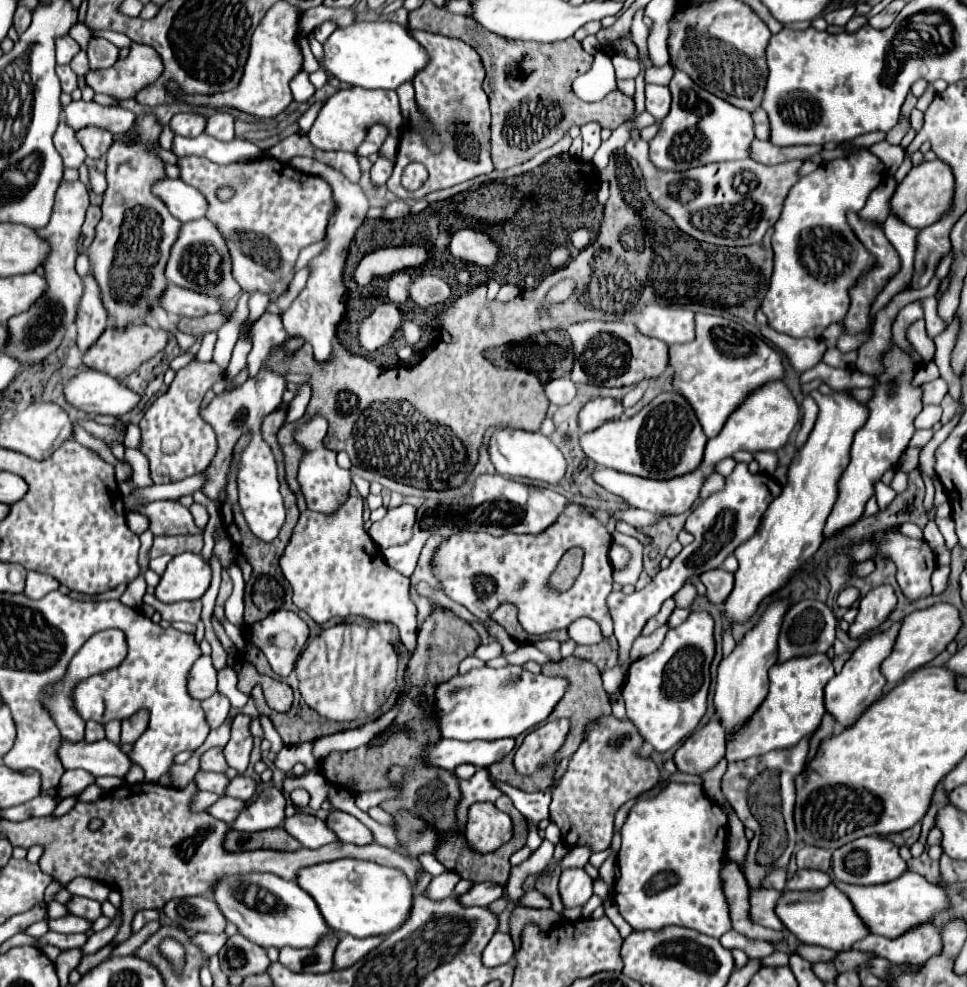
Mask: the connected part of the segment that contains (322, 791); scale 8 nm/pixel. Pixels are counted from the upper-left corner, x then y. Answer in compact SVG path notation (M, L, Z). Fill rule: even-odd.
M310 771L302 777L286 777L283 781L282 789L285 794L290 794L292 790L298 787L306 789L310 796L310 807L315 810L321 808L322 803L327 797L329 791L329 782L322 774L316 771Z

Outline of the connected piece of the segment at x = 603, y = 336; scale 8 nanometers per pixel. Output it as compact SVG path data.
M584 321L570 325L564 333L574 347L574 367L568 375L574 383L626 387L658 377L668 367L668 345L660 339L642 335L632 323Z

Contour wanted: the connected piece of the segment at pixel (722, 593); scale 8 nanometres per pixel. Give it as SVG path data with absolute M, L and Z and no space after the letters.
M714 569L714 571L706 571L700 575L700 581L706 585L706 597L712 603L722 603L734 585L734 575L724 571L724 569Z

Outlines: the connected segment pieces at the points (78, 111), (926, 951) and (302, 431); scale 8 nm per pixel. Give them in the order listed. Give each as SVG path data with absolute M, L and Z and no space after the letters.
M72 101L64 109L64 123L70 125L74 131L80 131L82 127L102 127L110 133L124 133L132 127L134 113L122 107L102 107L98 103L84 103Z
M930 921L914 927L914 931L906 931L898 939L866 935L866 939L860 939L850 949L872 953L890 963L926 963L926 959L942 953L942 931Z
M312 415L304 423L296 425L296 429L294 429L294 443L300 445L304 451L302 461L298 465L296 479L300 483L300 489L304 493L308 509L324 513L324 515L338 511L338 507L348 499L350 485L352 485L350 483L350 471L338 467L336 465L336 453L332 449L324 447L326 429L328 429L328 423L322 415Z

